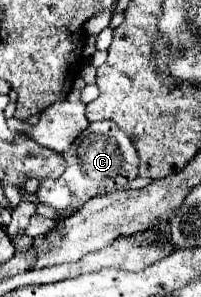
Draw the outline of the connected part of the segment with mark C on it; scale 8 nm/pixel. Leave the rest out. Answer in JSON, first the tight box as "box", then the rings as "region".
{"box":[37,121,139,227],"region":[[[97,121],[91,123],[77,139],[71,143],[69,151],[63,153],[67,167],[59,179],[45,179],[39,185],[37,199],[39,203],[51,207],[53,211],[61,213],[57,219],[57,227],[69,215],[73,215],[79,207],[83,207],[91,197],[107,195],[111,191],[123,191],[129,181],[137,179],[139,169],[139,155],[131,143],[131,139],[115,127],[115,123]]]}

